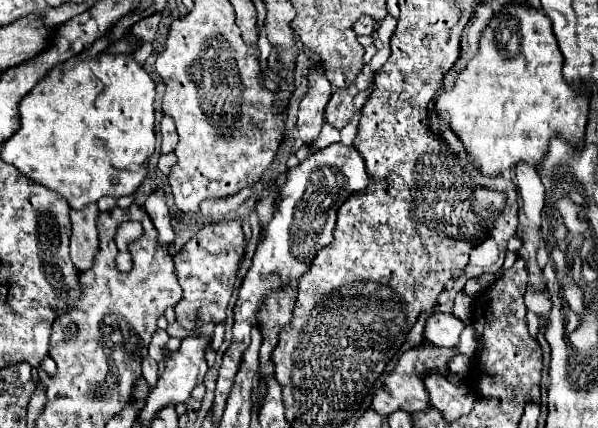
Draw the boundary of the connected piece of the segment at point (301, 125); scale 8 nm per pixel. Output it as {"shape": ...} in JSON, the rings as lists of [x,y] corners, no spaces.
{"shape":[[[313,67],[309,71],[309,93],[299,105],[297,133],[305,143],[313,143],[325,123],[325,107],[331,97],[331,83],[323,77],[323,67]]]}

